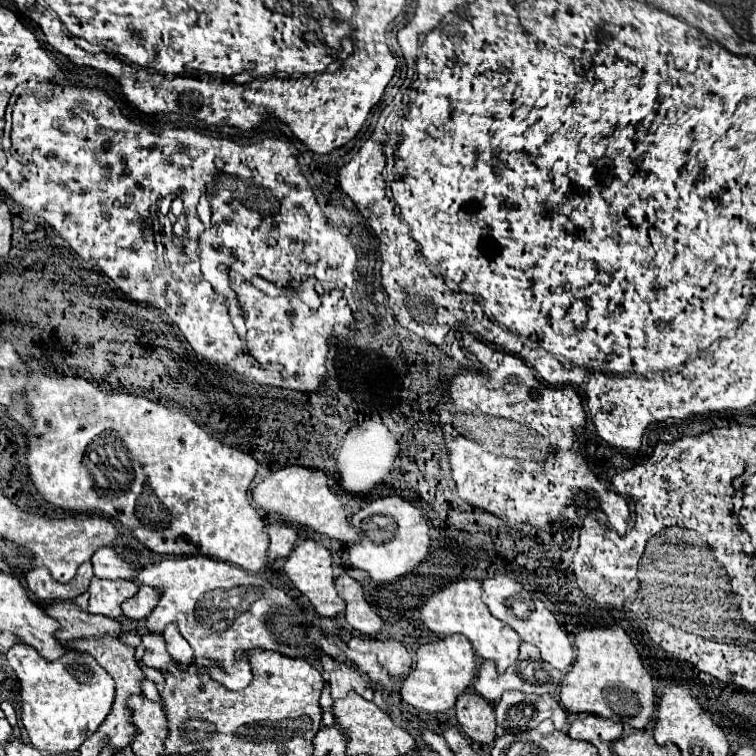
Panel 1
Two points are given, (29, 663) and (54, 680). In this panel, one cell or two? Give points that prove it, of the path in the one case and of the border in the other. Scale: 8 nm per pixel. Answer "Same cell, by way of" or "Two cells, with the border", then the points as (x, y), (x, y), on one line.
Same cell, by way of (41, 673)

